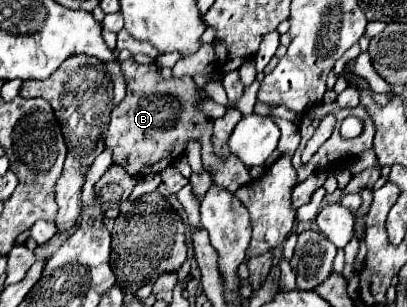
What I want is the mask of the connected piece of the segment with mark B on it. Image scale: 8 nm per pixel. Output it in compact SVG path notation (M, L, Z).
M132 57L128 61L122 63L122 73L124 73L124 81L126 81L126 97L122 99L122 103L118 107L114 107L112 111L112 121L110 121L110 127L108 127L108 133L106 133L106 139L104 139L104 145L106 149L110 151L112 149L112 155L114 155L114 163L124 167L132 177L144 177L148 175L154 167L156 171L160 173L162 169L166 169L168 165L172 165L174 161L180 159L182 155L182 149L186 145L186 141L190 137L198 137L202 141L202 149L204 149L204 165L206 167L214 167L214 183L216 185L222 185L226 187L228 191L236 193L238 187L246 185L250 181L250 173L248 169L242 165L242 161L236 157L236 155L228 155L224 157L220 163L214 163L212 165L212 159L220 159L214 149L212 149L212 119L206 117L202 111L194 109L194 101L198 101L200 97L200 91L198 91L198 85L192 81L192 77L180 77L180 79L162 79L160 75L160 69L154 65L154 63L148 63L148 65L138 65Z

